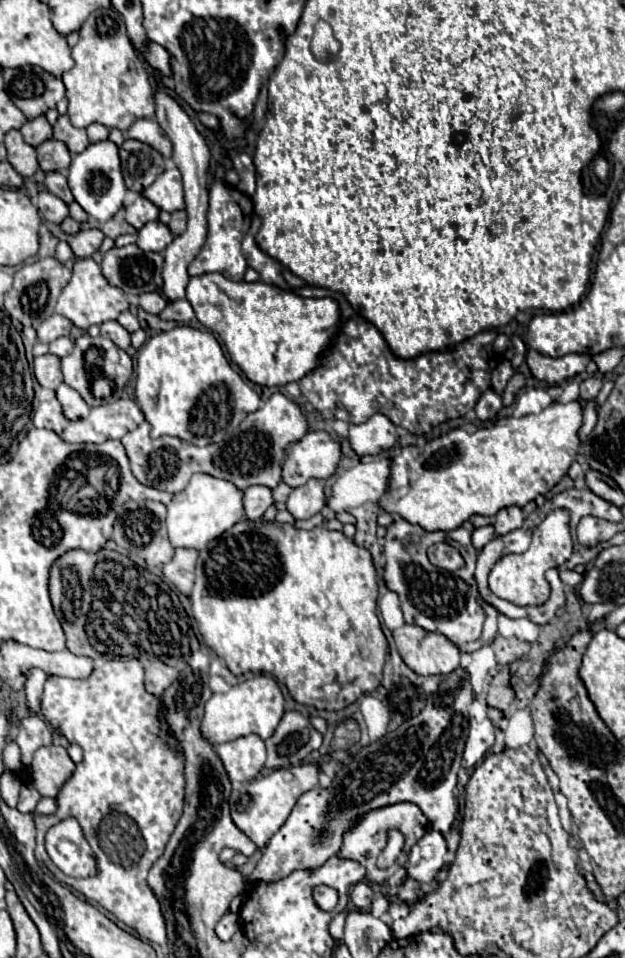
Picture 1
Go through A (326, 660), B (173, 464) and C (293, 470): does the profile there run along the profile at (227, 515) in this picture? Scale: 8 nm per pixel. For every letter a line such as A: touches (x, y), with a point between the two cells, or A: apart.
A: touches (221, 535)
B: touches (211, 476)
C: apart

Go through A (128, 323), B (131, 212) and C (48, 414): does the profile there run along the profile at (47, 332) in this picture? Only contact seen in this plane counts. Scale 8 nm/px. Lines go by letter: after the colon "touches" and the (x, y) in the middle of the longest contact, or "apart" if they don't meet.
A: apart
B: apart
C: apart

